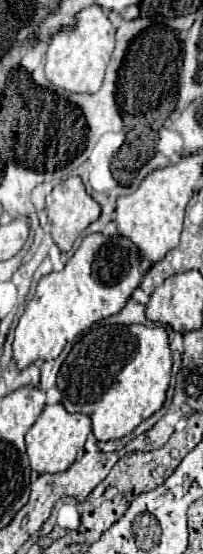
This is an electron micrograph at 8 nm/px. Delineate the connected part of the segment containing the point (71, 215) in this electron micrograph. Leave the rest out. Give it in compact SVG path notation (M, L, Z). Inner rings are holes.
M71 176L57 184L47 198L51 236L61 252L69 252L77 236L101 216L101 206L87 194L81 178Z

